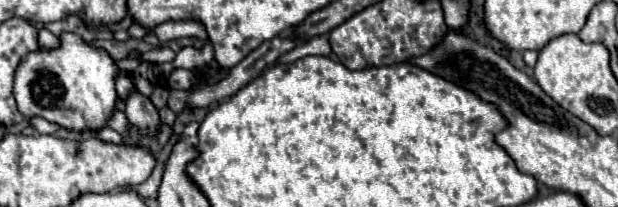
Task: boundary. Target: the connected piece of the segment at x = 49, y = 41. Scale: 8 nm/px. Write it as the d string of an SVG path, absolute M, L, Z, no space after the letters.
M44 27L38 29L38 39L40 39L40 45L44 49L56 49L56 47L60 47L60 39L54 33L50 33L48 29L44 29Z

